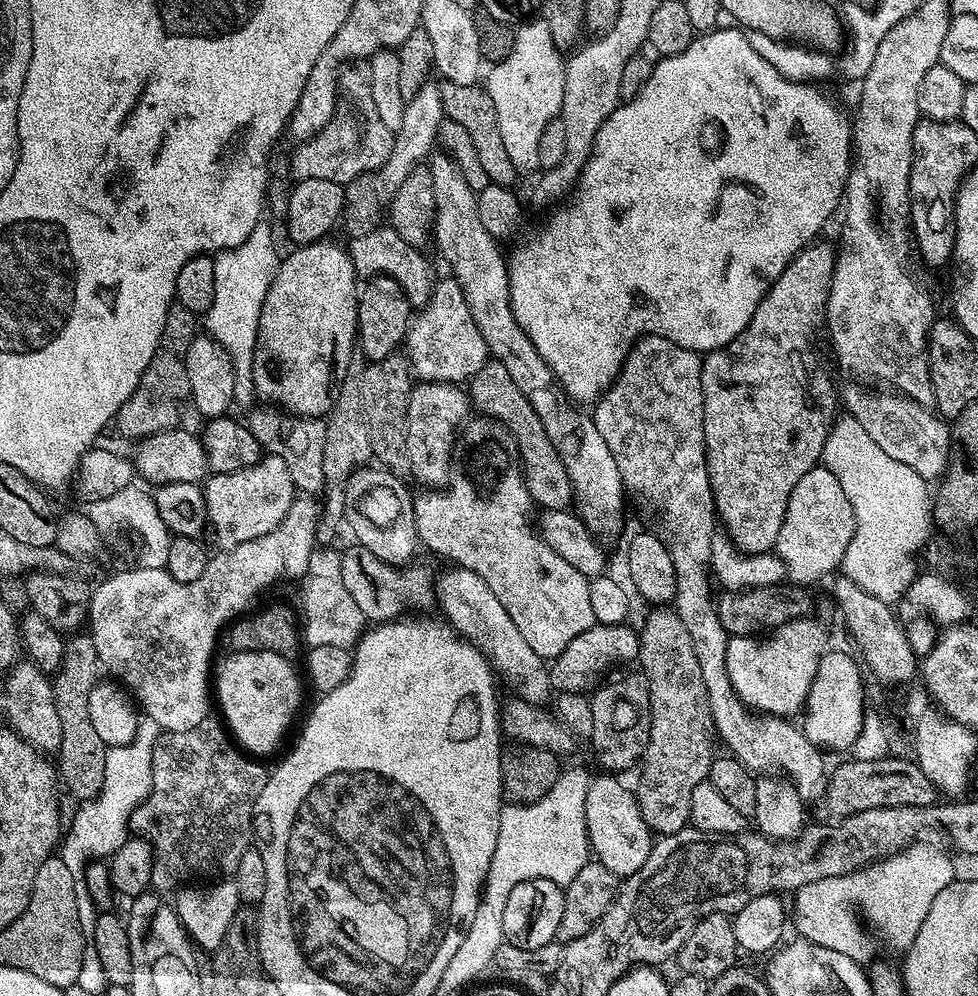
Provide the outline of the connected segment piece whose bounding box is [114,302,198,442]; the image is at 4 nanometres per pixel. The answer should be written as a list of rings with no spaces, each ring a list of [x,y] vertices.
[[[179,302],[169,306],[166,314],[166,326],[162,326],[162,338],[158,338],[158,350],[154,350],[154,358],[150,358],[150,366],[142,374],[134,394],[122,402],[114,421],[124,436],[129,436],[133,442],[139,442],[146,436],[159,432],[168,432],[181,423],[180,411],[184,403],[190,400],[192,382],[190,367],[188,368],[188,351],[196,340],[197,313],[186,310]]]

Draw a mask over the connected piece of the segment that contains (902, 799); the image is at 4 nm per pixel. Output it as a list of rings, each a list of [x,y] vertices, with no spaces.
[[[889,754],[881,760],[854,760],[845,759],[845,764],[840,764],[836,769],[831,769],[828,783],[822,797],[822,805],[828,812],[833,812],[833,817],[843,818],[849,814],[874,810],[875,808],[926,808],[938,800],[936,787],[922,774],[922,770],[916,765],[915,759],[903,760],[900,756]]]

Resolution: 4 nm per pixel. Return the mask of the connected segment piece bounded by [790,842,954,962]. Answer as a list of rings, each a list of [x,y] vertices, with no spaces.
[[[913,842],[907,848],[900,849],[899,852],[888,856],[885,860],[878,860],[875,864],[868,864],[864,868],[859,868],[857,872],[847,872],[844,876],[835,876],[834,878],[822,878],[818,882],[810,882],[810,886],[802,886],[797,892],[794,893],[793,904],[790,904],[790,920],[794,925],[796,924],[795,935],[801,940],[810,940],[818,946],[826,946],[830,950],[838,950],[838,954],[846,954],[851,960],[860,962],[863,961],[864,951],[868,948],[868,936],[864,933],[863,928],[856,916],[856,908],[864,915],[864,920],[893,948],[897,954],[903,953],[914,942],[914,938],[918,934],[918,929],[922,926],[922,922],[926,922],[926,914],[930,914],[930,902],[934,902],[934,898],[938,898],[938,894],[942,894],[942,890],[946,890],[946,886],[952,883],[954,873],[952,873],[952,860],[953,857],[947,851],[941,850],[934,844],[927,842]]]

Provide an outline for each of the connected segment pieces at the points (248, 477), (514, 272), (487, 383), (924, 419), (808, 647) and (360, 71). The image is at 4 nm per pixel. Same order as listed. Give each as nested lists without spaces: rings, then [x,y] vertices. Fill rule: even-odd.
[[[261,455],[260,460],[254,466],[246,470],[238,470],[230,474],[212,474],[203,481],[202,484],[205,496],[205,510],[207,512],[207,523],[211,526],[212,532],[221,540],[221,545],[231,546],[250,542],[254,538],[262,538],[262,534],[270,534],[282,522],[286,510],[290,510],[292,501],[296,499],[298,493],[296,487],[292,485],[290,474],[286,470],[286,462],[277,456]]]
[[[715,27],[710,32],[697,35],[682,53],[674,54],[672,57],[657,59],[652,70],[650,82],[646,82],[646,86],[642,86],[642,90],[638,90],[635,98],[619,104],[614,110],[614,114],[610,114],[610,118],[606,118],[606,122],[602,122],[602,130],[598,130],[598,138],[594,138],[594,146],[592,147],[590,158],[582,170],[580,179],[576,181],[574,191],[567,197],[567,200],[569,199],[568,204],[561,203],[555,209],[557,212],[549,218],[548,228],[542,229],[537,236],[530,237],[525,244],[518,245],[513,250],[512,257],[510,254],[506,260],[510,306],[512,307],[514,318],[518,322],[518,326],[522,326],[522,330],[528,335],[530,342],[534,344],[538,354],[546,362],[546,366],[554,373],[557,382],[563,386],[565,392],[573,400],[577,402],[585,402],[584,400],[595,402],[599,400],[600,395],[615,382],[616,376],[622,370],[624,360],[628,357],[628,352],[633,344],[644,336],[661,336],[697,354],[707,354],[718,350],[722,346],[726,346],[730,342],[734,342],[734,338],[738,338],[738,334],[742,334],[742,330],[746,330],[746,322],[750,322],[750,318],[754,318],[754,310],[758,310],[758,302],[762,302],[762,298],[768,293],[773,282],[784,273],[786,266],[792,263],[792,259],[803,248],[808,247],[809,244],[819,237],[816,235],[823,230],[824,223],[835,212],[837,215],[844,199],[844,190],[848,187],[848,176],[854,167],[854,124],[850,116],[847,116],[822,89],[815,88],[816,86],[812,82],[787,80],[782,74],[778,74],[778,70],[774,70],[774,66],[770,66],[770,62],[766,62],[766,58],[762,58],[762,54],[758,54],[758,50],[754,50],[754,46],[750,46],[747,35],[739,27]]]
[[[489,359],[488,363],[482,366],[482,370],[478,370],[478,374],[472,377],[470,404],[479,415],[489,416],[491,420],[501,420],[515,438],[516,444],[520,448],[524,485],[532,495],[533,505],[539,506],[541,509],[567,509],[573,503],[573,498],[566,466],[562,464],[562,458],[558,458],[558,450],[554,450],[546,430],[542,428],[538,414],[534,414],[534,406],[528,401],[526,394],[522,394],[522,390],[518,390],[518,386],[514,386],[510,373],[506,371],[506,366],[502,366],[502,362]]]
[[[843,387],[840,400],[843,407],[845,404],[849,417],[858,420],[885,454],[910,466],[927,482],[937,481],[947,473],[950,453],[954,448],[949,425],[933,411],[914,403],[907,396],[896,392],[885,393],[880,397],[876,394],[864,394],[858,388]]]
[[[807,616],[794,619],[766,635],[729,637],[726,670],[732,689],[743,704],[760,714],[792,718],[808,702],[810,686],[826,651],[826,634],[820,623]]]
[[[348,66],[339,73],[336,89],[336,112],[332,121],[312,140],[305,140],[292,156],[292,172],[296,180],[326,178],[326,182],[345,185],[359,176],[375,173],[390,158],[393,133],[386,130],[370,91],[367,67]]]

